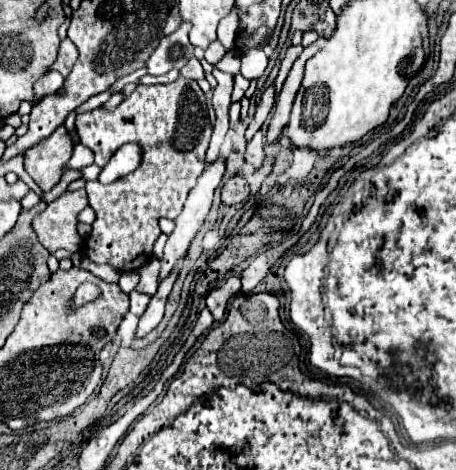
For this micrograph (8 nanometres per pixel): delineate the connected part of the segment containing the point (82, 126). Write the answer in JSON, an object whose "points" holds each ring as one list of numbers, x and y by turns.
{"points":[[179,76,171,84,159,84,159,86,137,86,133,94,123,100,115,110,91,110,77,114,75,128,79,134,79,140,83,146,87,146,94,154,94,163,100,167,107,164,107,160,129,142,135,142,143,148,143,160,139,168,119,180,115,180,109,186,101,184,87,184,87,196,89,206,95,210,97,220,93,222,91,234,85,238,85,250,83,254,95,262,95,264,109,264,119,272,127,270,139,270,145,262,151,260,153,244,159,238,159,218,177,218,181,212,181,206,187,198,187,192,195,186,197,176,205,168,205,152,211,138,211,124,207,116,205,96,203,90,195,80,187,80]]}

